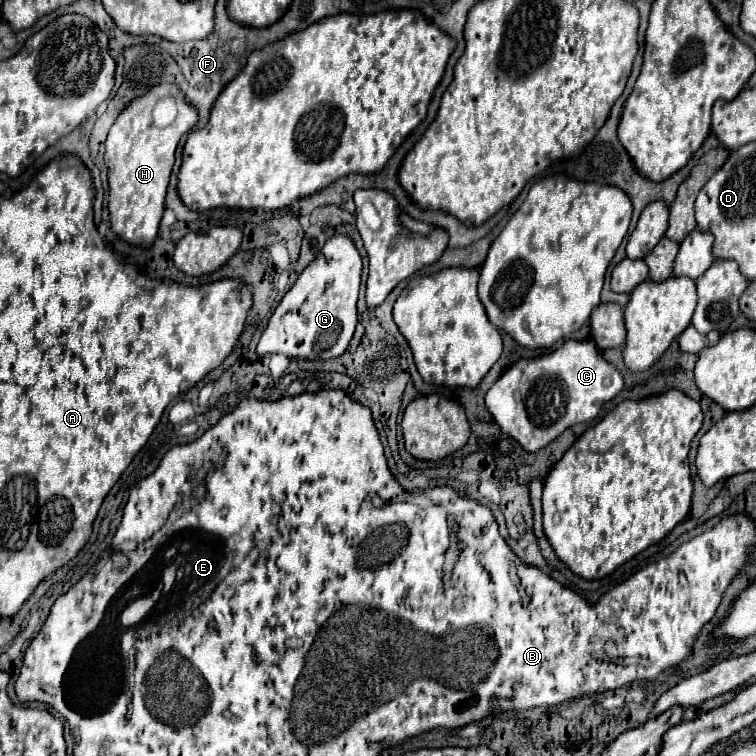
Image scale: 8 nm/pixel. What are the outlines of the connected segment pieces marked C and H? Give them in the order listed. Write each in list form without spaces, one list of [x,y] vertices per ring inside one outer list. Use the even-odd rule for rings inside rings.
[[[568,339],[548,355],[520,359],[508,367],[486,393],[486,407],[502,433],[518,441],[526,451],[538,451],[552,443],[564,429],[592,421],[602,405],[620,391],[622,375],[600,355],[594,341]]]
[[[158,85],[144,97],[132,101],[114,121],[106,139],[106,167],[108,167],[108,211],[112,231],[126,243],[136,247],[150,247],[158,235],[158,225],[164,213],[164,197],[174,165],[174,151],[184,133],[196,127],[196,109],[184,101],[180,91],[172,91],[172,85]],[[174,95],[178,101],[178,117],[168,127],[160,129],[152,123],[152,109],[158,99]]]

